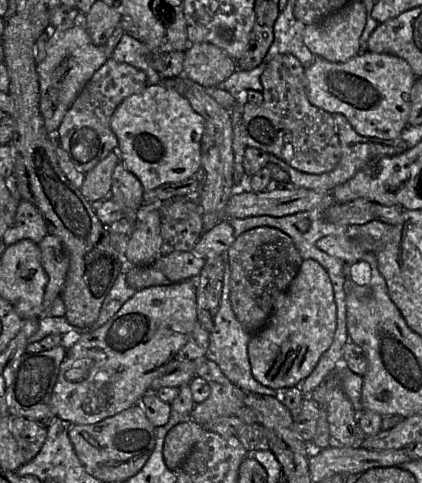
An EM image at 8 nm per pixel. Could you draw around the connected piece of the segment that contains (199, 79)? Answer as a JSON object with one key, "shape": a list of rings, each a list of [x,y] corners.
{"shape":[[[190,43],[185,51],[183,73],[203,87],[218,86],[238,69],[223,49],[208,43]]]}

